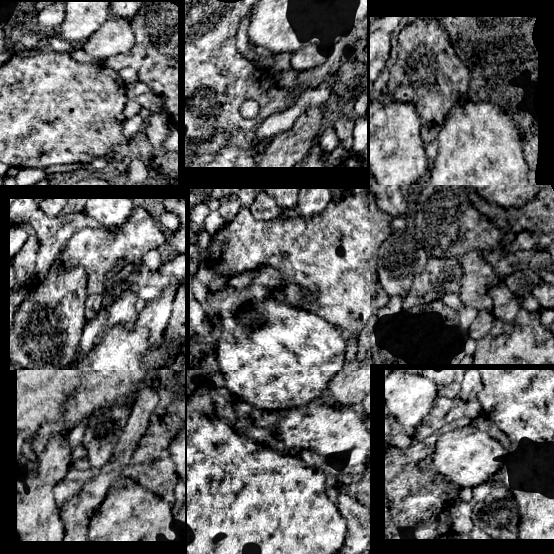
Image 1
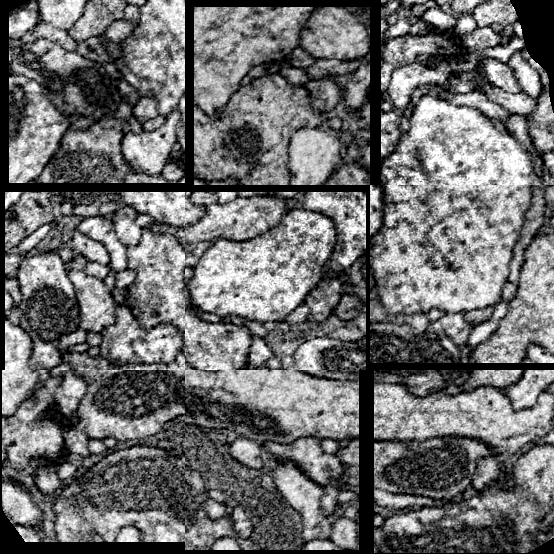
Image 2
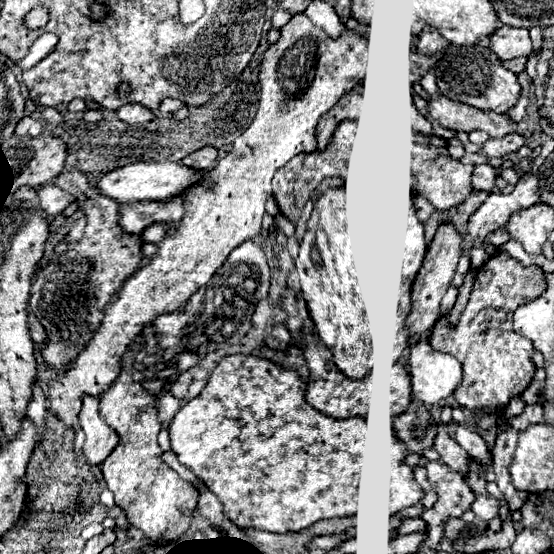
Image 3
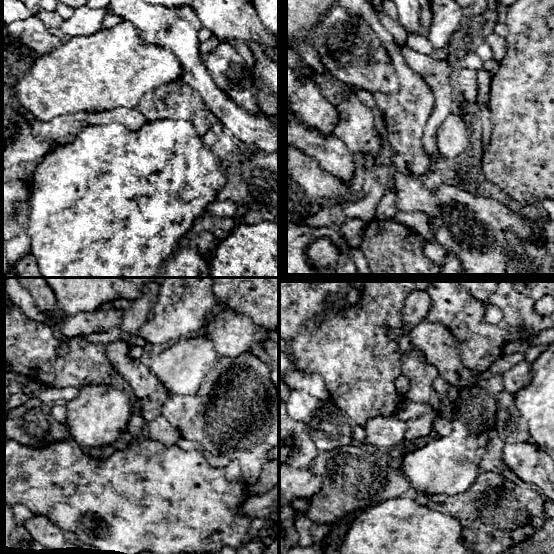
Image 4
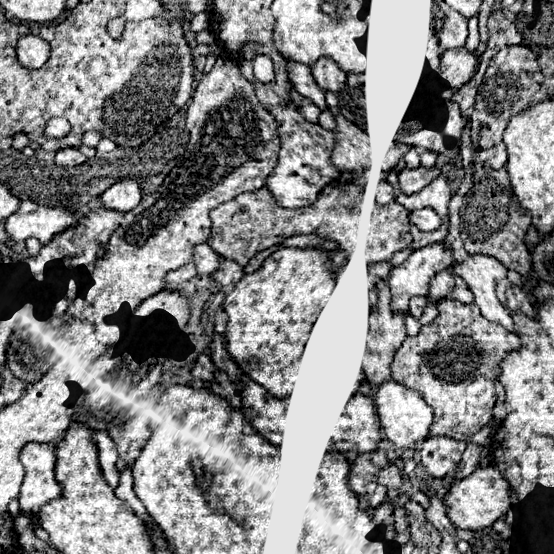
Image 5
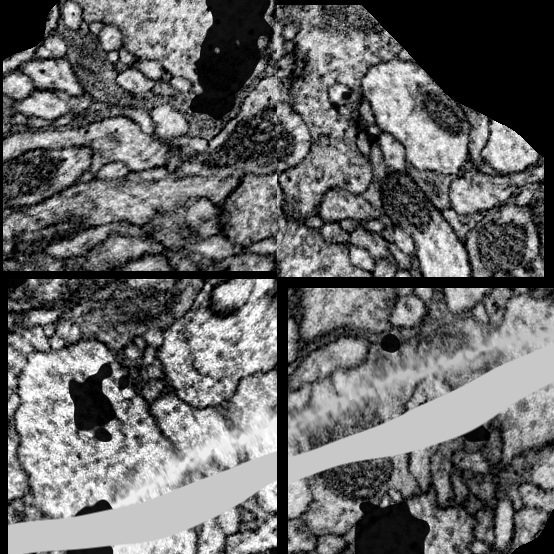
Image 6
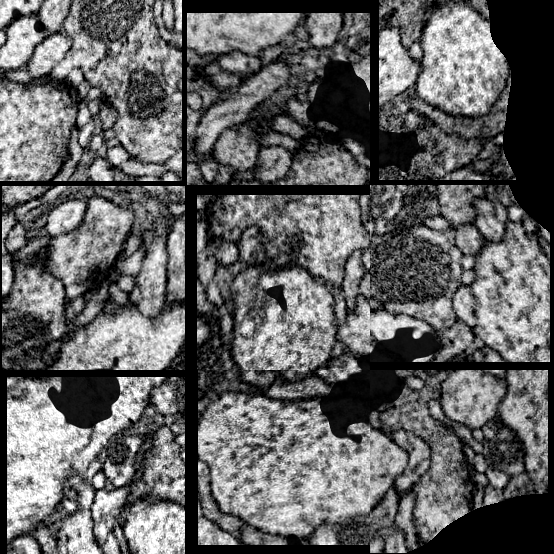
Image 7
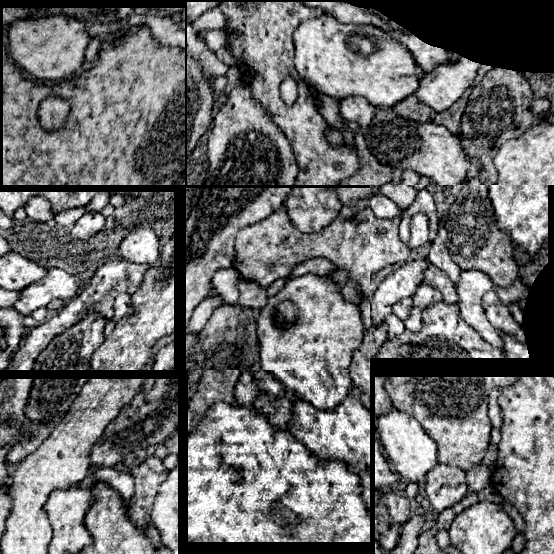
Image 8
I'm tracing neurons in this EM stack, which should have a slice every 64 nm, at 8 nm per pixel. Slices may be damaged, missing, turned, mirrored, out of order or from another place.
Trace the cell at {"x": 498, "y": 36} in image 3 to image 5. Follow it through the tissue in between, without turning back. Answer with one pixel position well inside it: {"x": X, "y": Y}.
{"x": 458, "y": 67}

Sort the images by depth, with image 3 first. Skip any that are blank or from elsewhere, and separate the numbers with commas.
3, 2, 5, 8, 6, 4, 1, 7

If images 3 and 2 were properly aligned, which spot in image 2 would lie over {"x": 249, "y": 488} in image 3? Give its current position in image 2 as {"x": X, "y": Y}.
{"x": 495, "y": 197}

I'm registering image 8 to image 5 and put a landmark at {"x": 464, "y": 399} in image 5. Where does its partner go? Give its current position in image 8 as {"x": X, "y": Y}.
{"x": 461, "y": 429}

